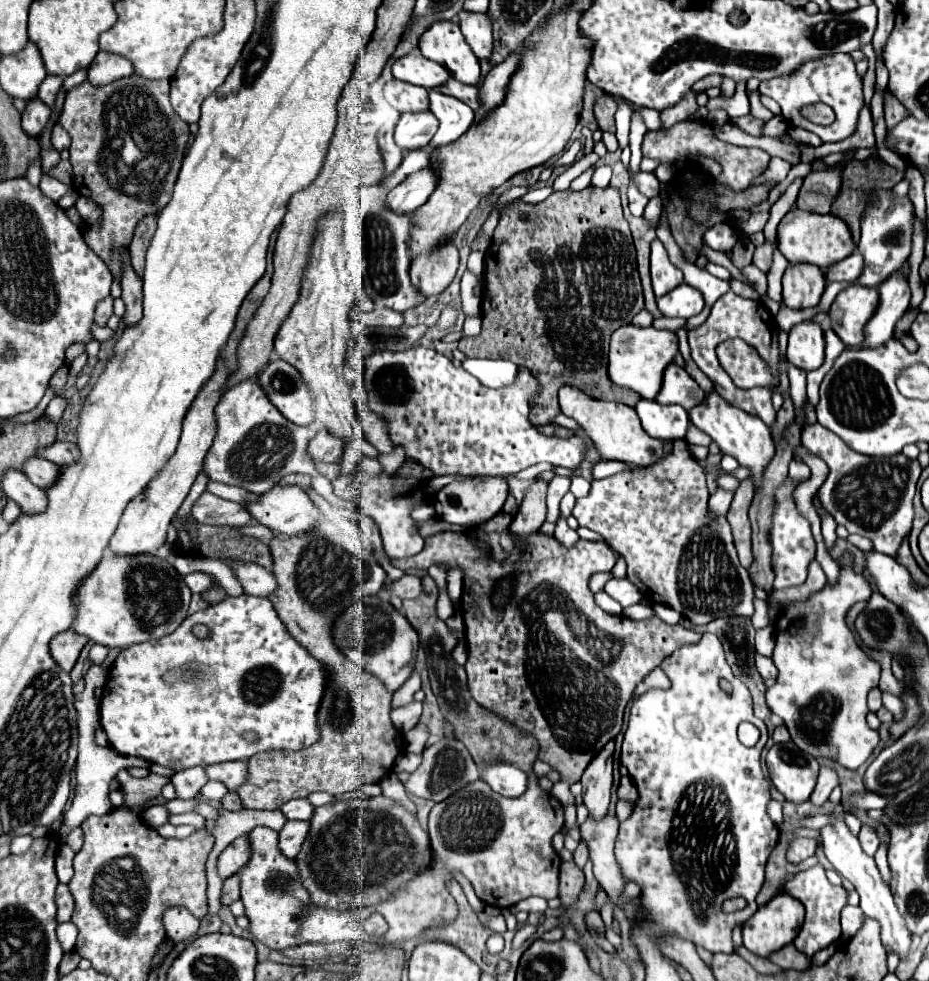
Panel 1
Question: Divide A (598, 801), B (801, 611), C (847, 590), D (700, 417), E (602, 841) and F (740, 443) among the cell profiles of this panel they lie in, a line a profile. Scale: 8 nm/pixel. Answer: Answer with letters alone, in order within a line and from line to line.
A
B C
D F
E

